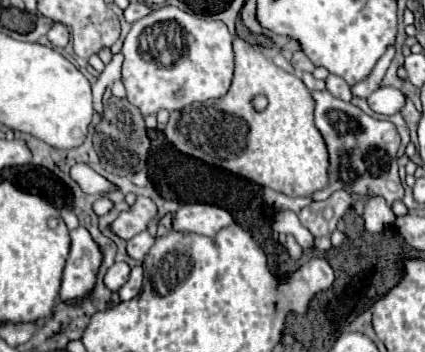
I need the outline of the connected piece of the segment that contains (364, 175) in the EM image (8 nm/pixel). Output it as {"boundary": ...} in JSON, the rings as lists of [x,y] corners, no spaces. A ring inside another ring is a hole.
{"boundary":[[[327,90],[311,92],[315,100],[315,126],[321,132],[329,150],[331,180],[329,186],[313,194],[313,200],[325,200],[335,190],[349,190],[349,194],[361,198],[373,198],[373,194],[383,196],[389,206],[403,200],[403,184],[397,172],[397,148],[399,134],[395,126],[387,120],[375,120],[361,112],[357,106],[331,96]]]}

